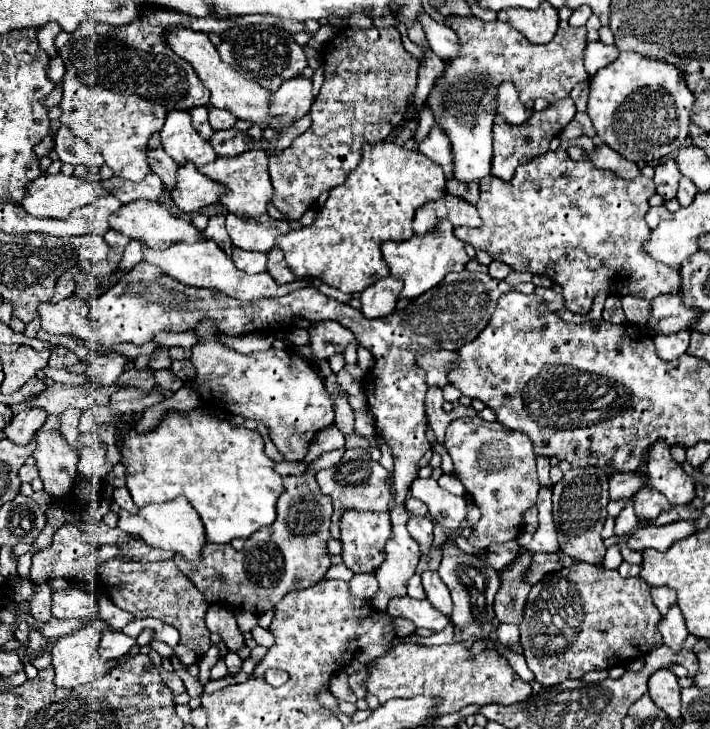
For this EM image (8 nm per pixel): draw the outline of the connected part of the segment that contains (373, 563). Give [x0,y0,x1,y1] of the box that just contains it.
[341,511,391,573]

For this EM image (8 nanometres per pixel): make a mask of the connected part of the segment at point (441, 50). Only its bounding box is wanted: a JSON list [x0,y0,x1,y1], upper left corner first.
[419,13,459,61]

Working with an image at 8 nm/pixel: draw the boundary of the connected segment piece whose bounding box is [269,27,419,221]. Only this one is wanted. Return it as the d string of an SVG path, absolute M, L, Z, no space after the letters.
M355 27L355 29L343 29L343 31L337 33L335 39L327 45L327 49L325 49L325 53L323 53L323 65L325 65L325 83L323 83L323 87L321 87L321 91L319 91L319 95L317 95L317 99L315 99L315 103L313 103L313 107L311 107L311 111L309 111L309 115L311 115L311 119L313 119L313 125L311 125L303 135L299 135L287 149L283 149L283 151L279 151L279 153L275 153L275 155L269 157L269 173L271 173L273 187L275 187L273 205L275 205L287 219L291 219L291 221L301 219L301 215L317 201L317 197L319 197L323 191L331 191L333 187L337 187L339 183L343 183L343 181L347 179L347 175L357 167L357 163L359 163L359 159L361 159L361 145L363 145L369 137L375 137L375 143L379 143L379 141L383 141L383 139L391 133L391 129L403 119L405 109L407 109L407 103L409 103L409 97L415 93L415 85L417 85L419 61L413 59L413 55L405 51L405 47L403 47L403 43L401 43L401 33L399 33L395 27L387 27L387 29L377 29L377 27L371 27L371 29L359 29L359 27Z

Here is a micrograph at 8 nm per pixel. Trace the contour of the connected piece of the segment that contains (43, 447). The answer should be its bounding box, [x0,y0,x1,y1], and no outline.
[33,431,77,495]

